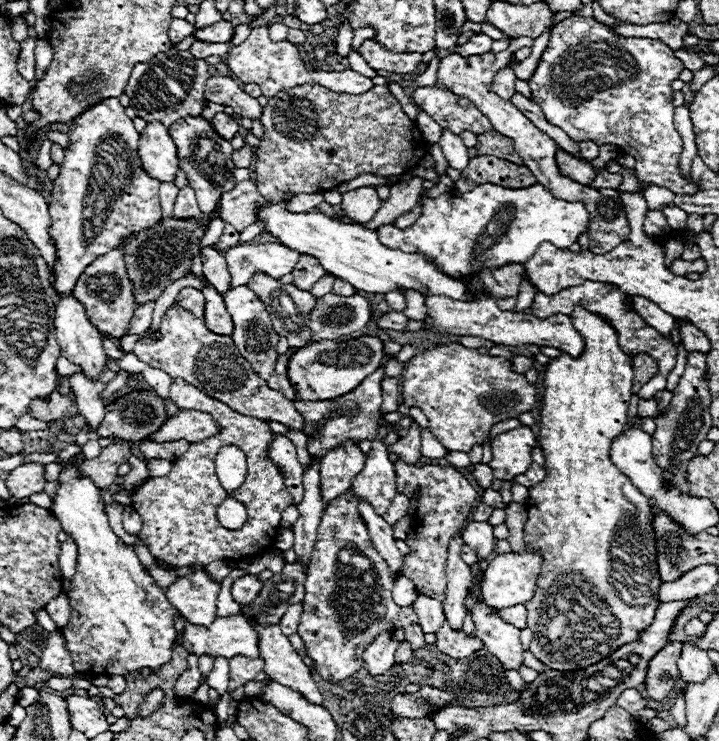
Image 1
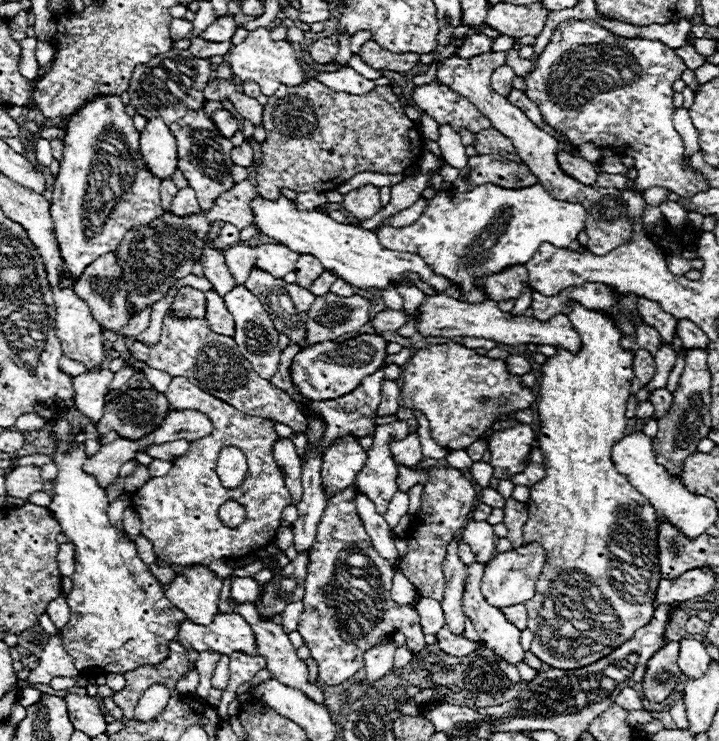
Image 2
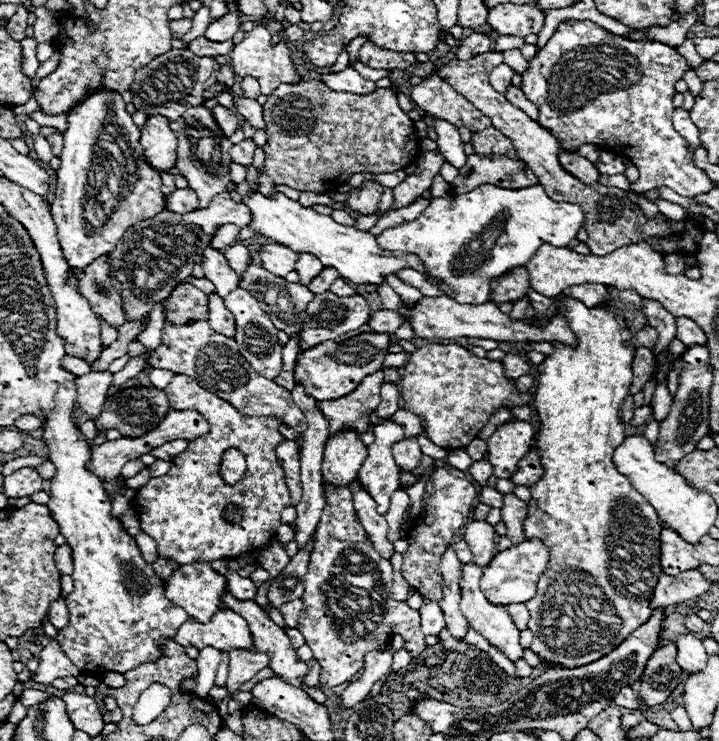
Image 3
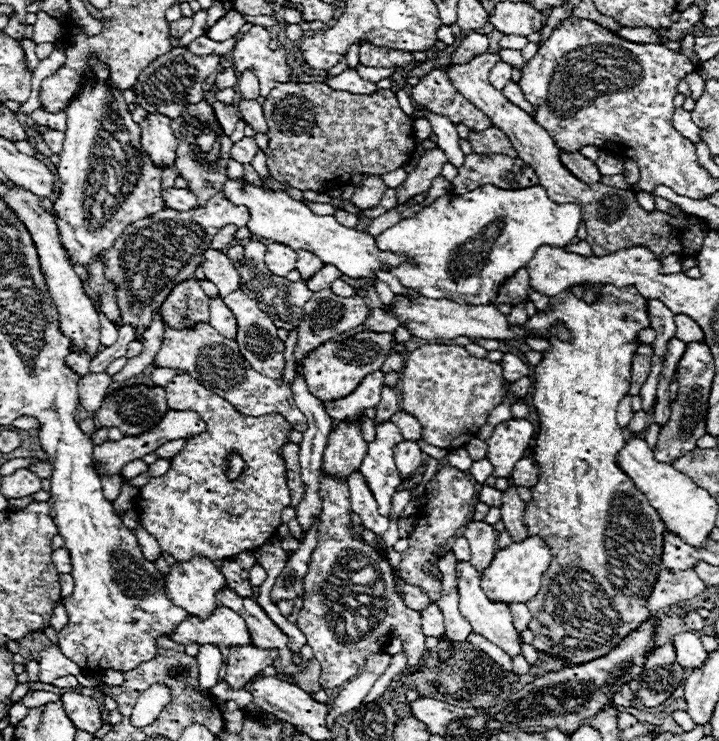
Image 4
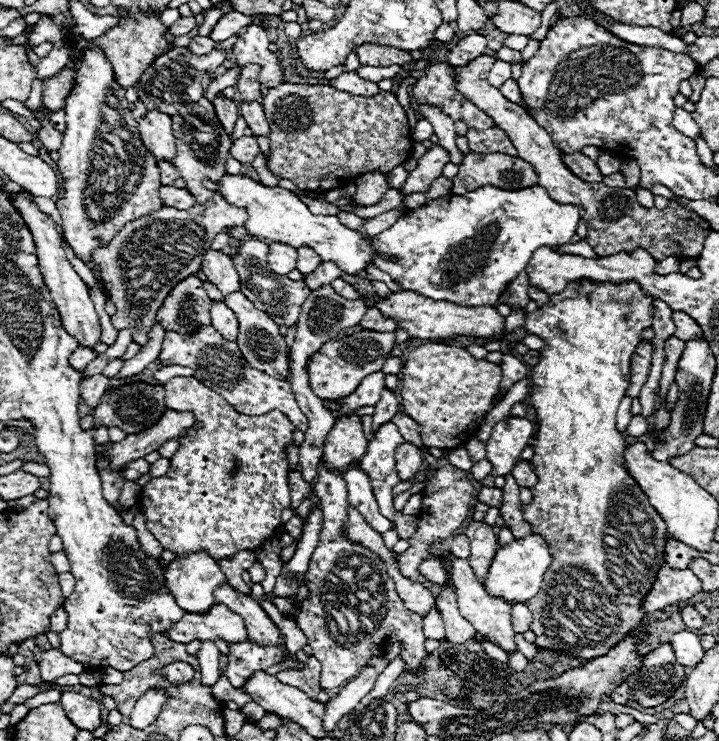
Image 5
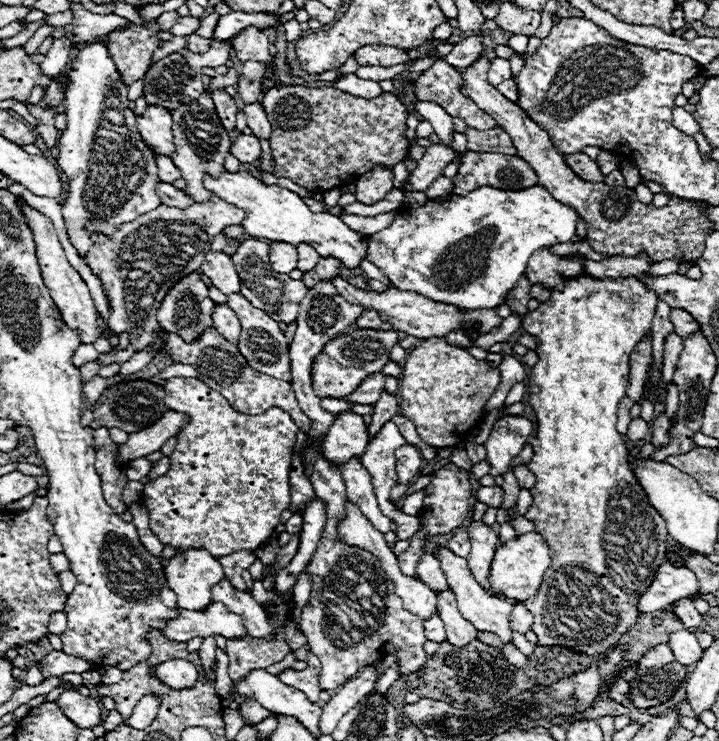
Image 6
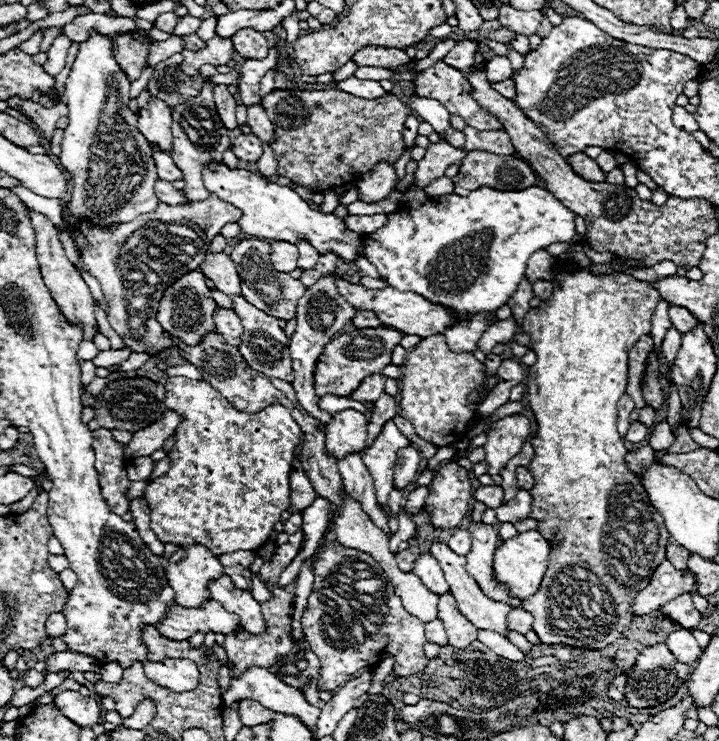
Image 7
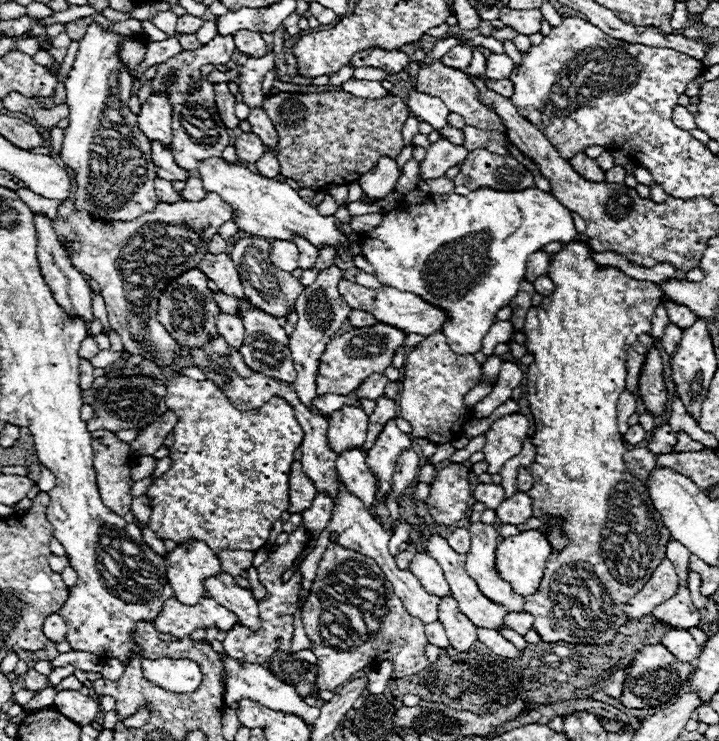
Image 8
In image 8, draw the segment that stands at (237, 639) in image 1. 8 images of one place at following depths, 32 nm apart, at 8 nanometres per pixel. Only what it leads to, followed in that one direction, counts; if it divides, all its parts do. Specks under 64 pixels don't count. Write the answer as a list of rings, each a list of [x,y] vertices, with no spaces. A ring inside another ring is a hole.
[[[174,596],[170,598],[170,602],[166,602],[166,606],[162,608],[162,614],[158,614],[158,618],[154,620],[154,626],[158,632],[170,632],[176,638],[182,638],[192,634],[192,630],[198,626],[208,628],[212,624],[216,624],[218,630],[228,632],[236,622],[238,622],[236,614],[220,606],[210,596],[202,598],[198,606],[184,606]]]

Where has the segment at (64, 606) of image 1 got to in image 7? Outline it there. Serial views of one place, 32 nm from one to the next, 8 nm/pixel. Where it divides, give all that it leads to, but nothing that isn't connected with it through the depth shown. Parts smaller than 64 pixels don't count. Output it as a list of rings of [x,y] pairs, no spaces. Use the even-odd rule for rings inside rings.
[[[60,612],[50,614],[46,622],[46,636],[48,638],[62,638],[66,634],[66,618]]]

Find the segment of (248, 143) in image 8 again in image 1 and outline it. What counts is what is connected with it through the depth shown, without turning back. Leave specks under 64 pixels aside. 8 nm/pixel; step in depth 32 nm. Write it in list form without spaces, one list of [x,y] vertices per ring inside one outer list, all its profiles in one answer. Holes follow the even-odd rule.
[[[244,144],[242,148],[238,148],[238,150],[232,152],[232,162],[238,168],[250,168],[254,164],[254,152]]]

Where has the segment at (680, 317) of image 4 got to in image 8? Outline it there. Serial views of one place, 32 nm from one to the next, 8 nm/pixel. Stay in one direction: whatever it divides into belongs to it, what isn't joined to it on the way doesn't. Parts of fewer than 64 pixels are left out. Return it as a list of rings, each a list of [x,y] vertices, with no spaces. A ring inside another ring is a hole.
[[[664,298],[664,304],[666,304],[666,310],[668,310],[670,322],[674,322],[676,326],[680,326],[682,330],[686,330],[688,326],[692,326],[696,322],[696,316],[694,316],[694,312],[688,306],[670,302],[668,298]]]

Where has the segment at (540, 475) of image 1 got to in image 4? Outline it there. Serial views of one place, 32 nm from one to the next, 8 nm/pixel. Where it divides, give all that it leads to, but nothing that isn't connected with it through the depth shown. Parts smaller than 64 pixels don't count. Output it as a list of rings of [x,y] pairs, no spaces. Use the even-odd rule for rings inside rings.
[[[522,458],[522,462],[518,462],[518,466],[514,468],[514,484],[516,486],[526,486],[532,488],[538,482],[538,468],[534,464],[532,458]]]

